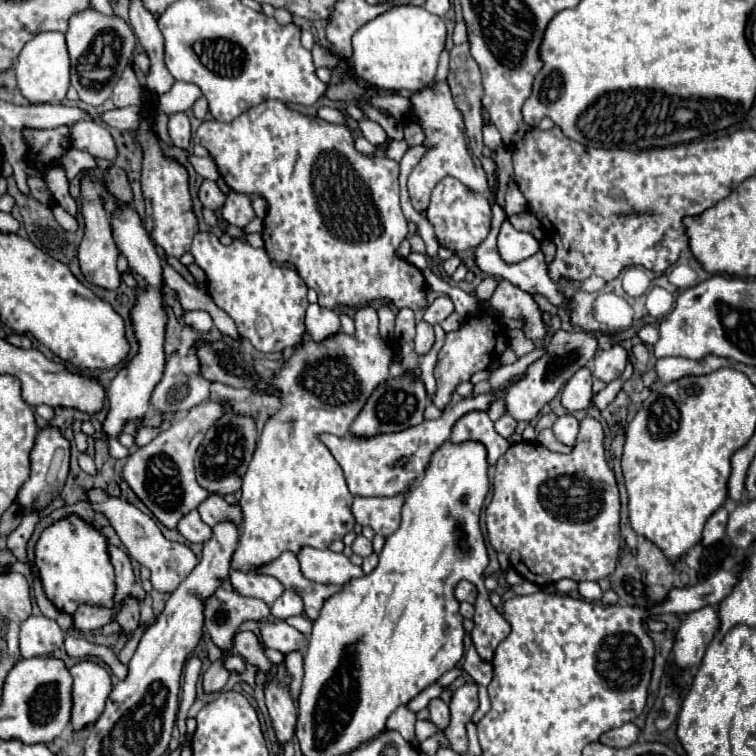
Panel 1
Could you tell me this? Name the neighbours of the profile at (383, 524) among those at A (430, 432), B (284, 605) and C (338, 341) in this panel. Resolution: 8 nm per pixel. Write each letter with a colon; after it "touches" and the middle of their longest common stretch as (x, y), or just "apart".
A: touches (379, 496)
B: apart
C: touches (352, 511)

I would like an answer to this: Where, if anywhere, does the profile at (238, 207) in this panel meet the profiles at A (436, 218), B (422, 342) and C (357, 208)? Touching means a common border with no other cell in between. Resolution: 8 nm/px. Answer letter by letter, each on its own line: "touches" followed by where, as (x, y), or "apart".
A: apart
B: apart
C: touches (242, 193)

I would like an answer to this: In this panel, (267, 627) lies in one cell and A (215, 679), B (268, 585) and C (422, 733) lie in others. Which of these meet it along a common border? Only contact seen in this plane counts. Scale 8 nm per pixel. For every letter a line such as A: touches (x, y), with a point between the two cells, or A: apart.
A: apart
B: apart
C: apart

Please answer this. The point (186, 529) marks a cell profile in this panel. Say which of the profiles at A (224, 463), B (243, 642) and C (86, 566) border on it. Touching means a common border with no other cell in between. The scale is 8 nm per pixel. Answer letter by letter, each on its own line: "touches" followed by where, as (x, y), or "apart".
A: apart
B: apart
C: apart

